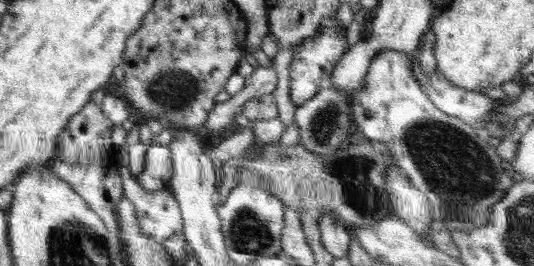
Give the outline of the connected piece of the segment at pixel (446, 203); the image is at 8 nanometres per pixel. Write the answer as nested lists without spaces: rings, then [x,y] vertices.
[[[382,49],[372,59],[363,85],[350,97],[353,122],[364,136],[380,142],[388,148],[394,164],[409,181],[420,190],[431,206],[434,221],[442,221],[444,228],[452,231],[469,231],[487,223],[492,205],[495,205],[514,184],[504,167],[496,148],[459,118],[444,114],[424,94],[417,76],[413,73],[411,61],[416,53]]]

